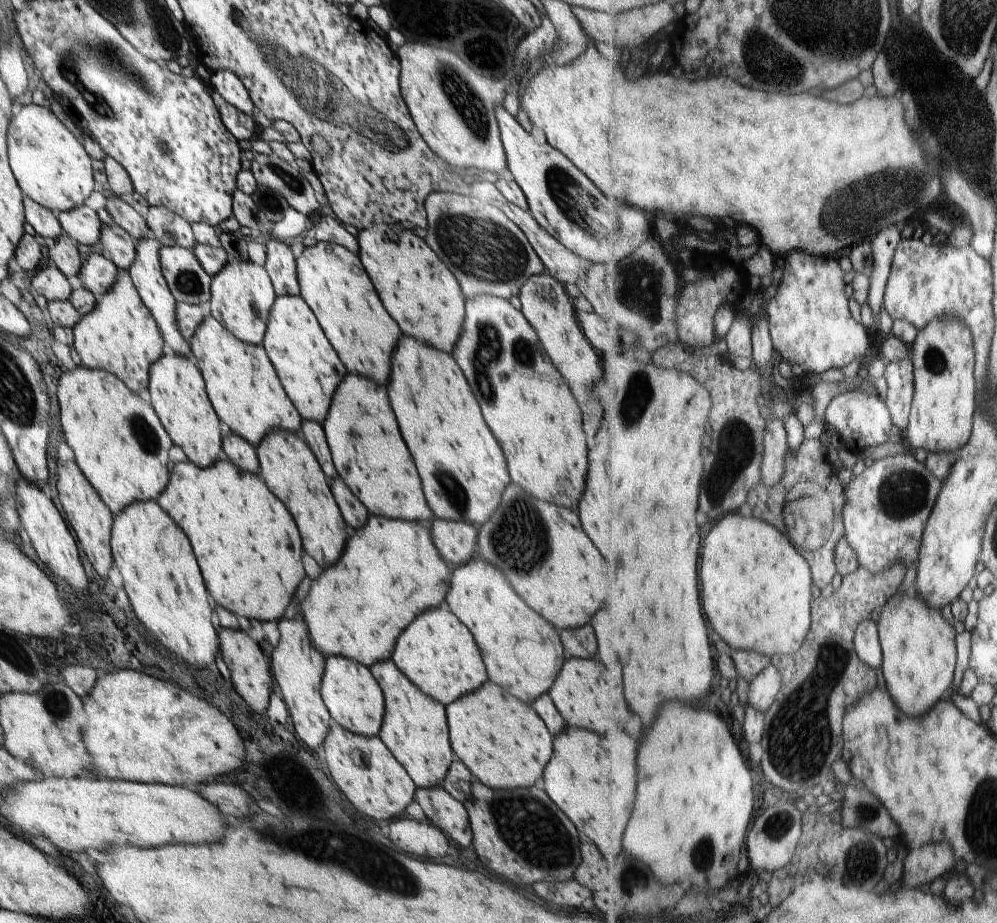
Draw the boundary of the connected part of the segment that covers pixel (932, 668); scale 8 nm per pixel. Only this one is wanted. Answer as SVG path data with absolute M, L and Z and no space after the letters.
M916 588L900 590L879 615L885 650L883 674L886 676L886 684L904 712L908 712L910 716L924 715L946 696L946 692L951 690L956 682L956 670L959 665L959 633L956 632L954 624L948 622L948 618L942 614L942 608L930 606L930 602Z

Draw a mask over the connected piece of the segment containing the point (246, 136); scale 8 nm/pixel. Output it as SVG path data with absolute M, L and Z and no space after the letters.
M213 88L209 90L210 96L216 104L220 113L220 118L224 123L224 126L228 129L228 132L236 138L237 141L251 140L257 137L259 133L259 126L255 123L252 116L244 114L241 110L238 110L235 106L232 106L229 102L226 102L217 90Z

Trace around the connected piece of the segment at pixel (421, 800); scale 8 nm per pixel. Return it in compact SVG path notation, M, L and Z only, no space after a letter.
M442 785L417 788L413 800L420 804L428 820L450 836L450 840L454 840L458 846L466 848L473 844L473 830L466 807L448 794Z

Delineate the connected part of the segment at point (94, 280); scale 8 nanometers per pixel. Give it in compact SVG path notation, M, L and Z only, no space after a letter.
M90 253L84 264L80 266L78 278L84 288L96 297L106 294L114 286L118 278L118 270L112 260L97 253Z

